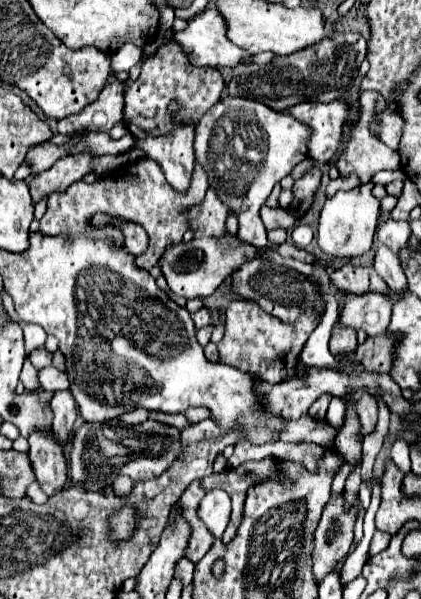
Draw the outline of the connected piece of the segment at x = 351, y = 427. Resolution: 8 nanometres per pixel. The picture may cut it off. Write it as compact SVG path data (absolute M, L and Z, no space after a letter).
M349 406L349 414L345 420L345 426L341 426L337 434L337 444L335 444L347 458L347 462L359 460L361 458L361 438L359 438L359 420L355 416L355 408Z

